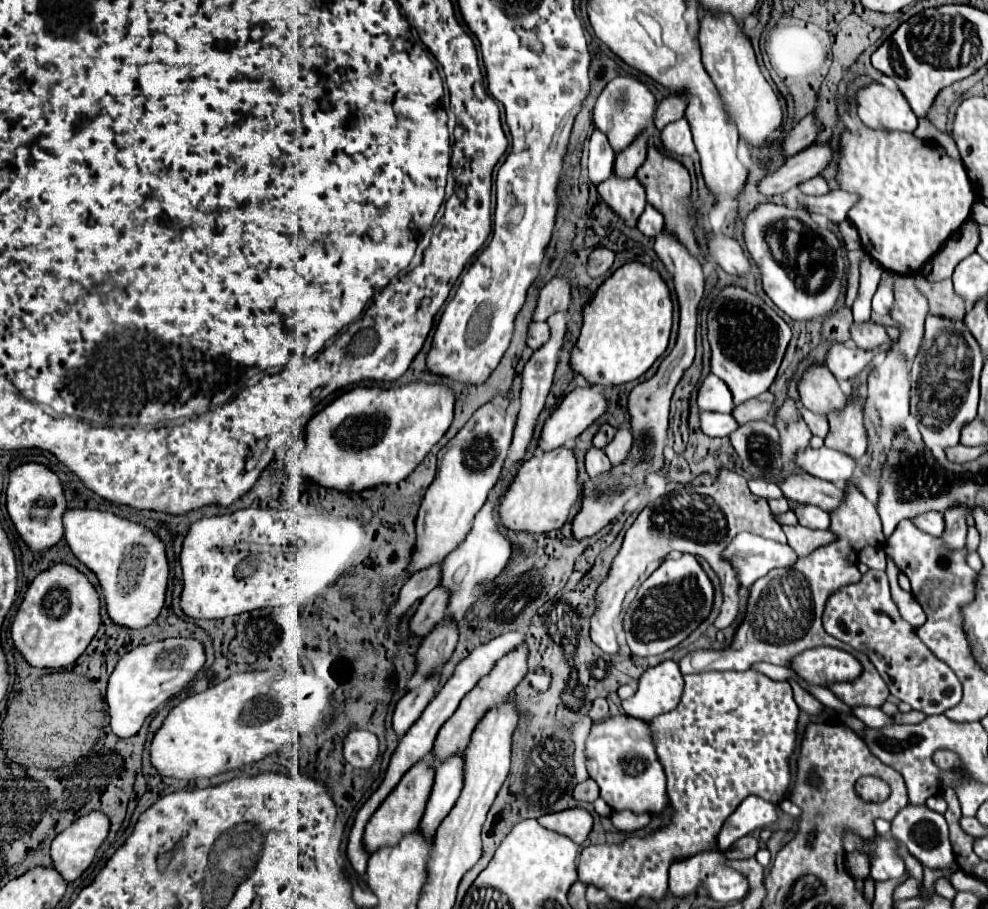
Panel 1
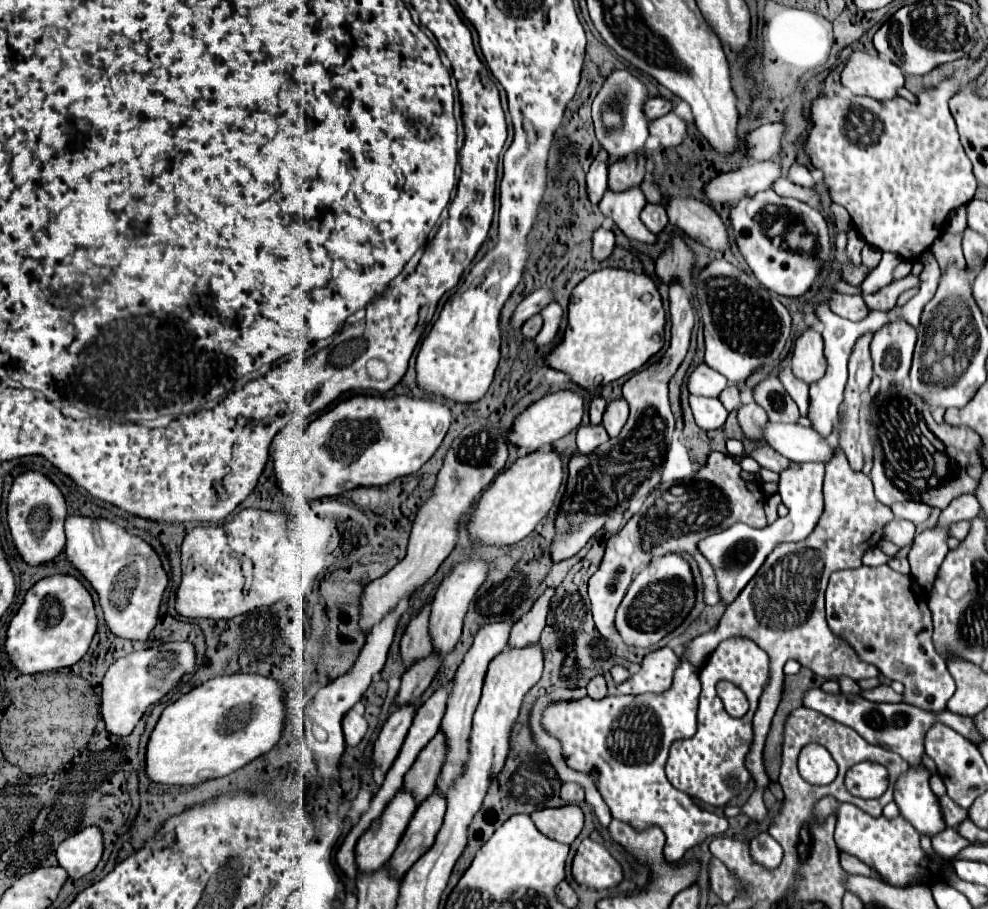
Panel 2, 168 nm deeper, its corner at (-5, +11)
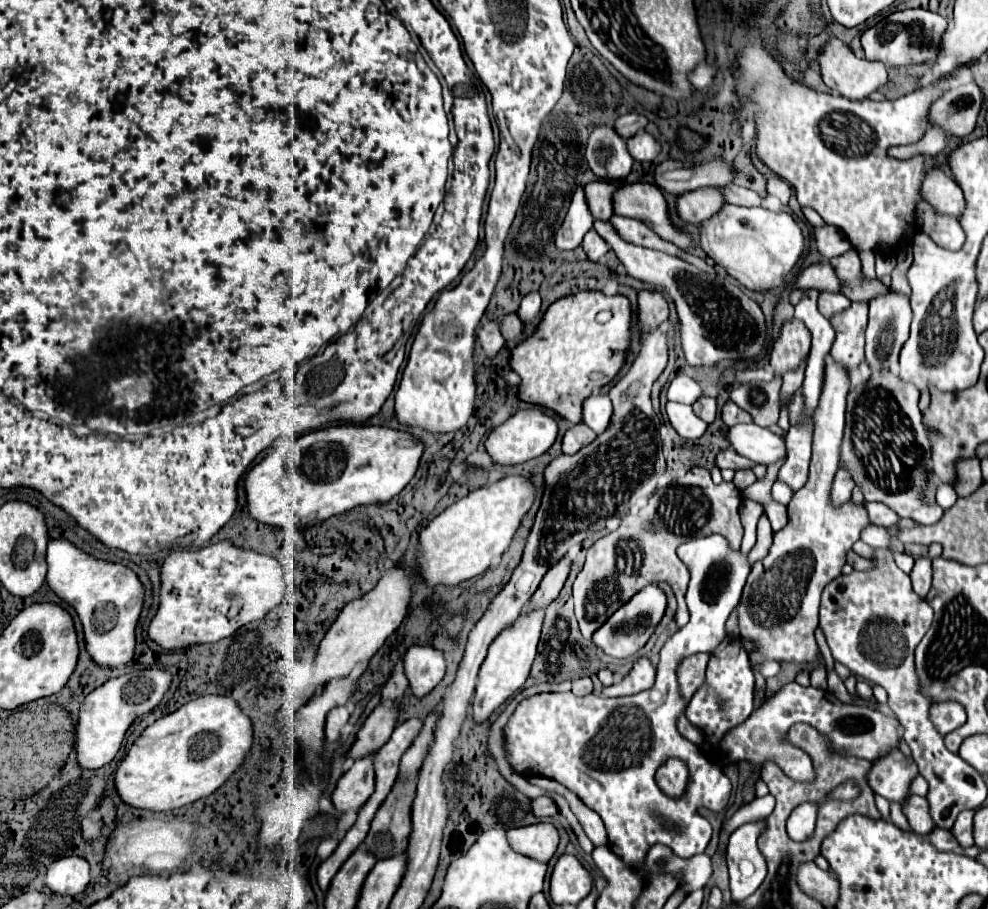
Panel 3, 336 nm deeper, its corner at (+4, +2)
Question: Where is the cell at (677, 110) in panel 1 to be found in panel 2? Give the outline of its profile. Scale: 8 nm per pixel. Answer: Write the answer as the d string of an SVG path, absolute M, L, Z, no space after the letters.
M650 98L646 104L644 104L644 112L646 112L646 118L648 120L656 120L664 114L668 114L672 110L672 104L664 98Z

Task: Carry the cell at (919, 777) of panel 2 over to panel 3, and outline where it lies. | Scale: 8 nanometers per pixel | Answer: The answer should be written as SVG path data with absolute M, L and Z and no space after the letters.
M899 749L889 753L889 757L883 757L881 761L875 761L873 763L873 771L869 771L869 785L873 787L873 791L877 795L883 795L887 801L893 801L893 803L899 803L899 805L905 805L907 797L911 795L909 787L911 787L911 781L919 775L919 769L915 765L913 759L907 759Z

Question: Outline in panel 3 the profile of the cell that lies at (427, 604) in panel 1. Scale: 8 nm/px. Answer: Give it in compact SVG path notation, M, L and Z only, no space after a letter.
M399 661L391 673L391 677L387 679L385 683L385 689L383 689L383 701L385 699L391 699L391 701L397 701L403 697L405 689L407 689L409 681L405 677L405 667L403 667L403 661Z

